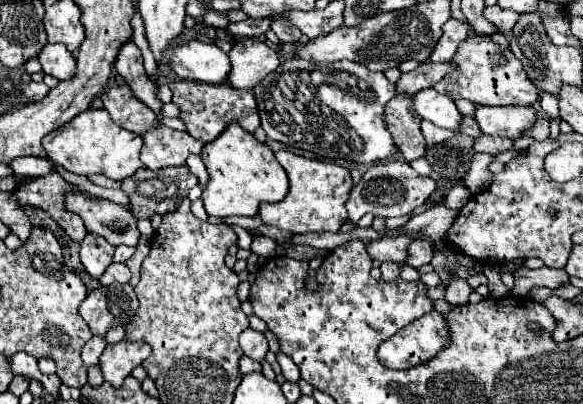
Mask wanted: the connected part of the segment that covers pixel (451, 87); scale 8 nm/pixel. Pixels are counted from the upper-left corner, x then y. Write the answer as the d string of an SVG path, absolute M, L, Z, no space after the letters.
M470 34L460 46L460 50L452 58L458 64L458 70L448 74L448 78L440 80L434 90L440 94L458 100L466 98L478 106L510 106L510 104L524 104L532 106L538 100L538 90L526 76L520 60L512 54L510 48L502 48L488 40L482 34Z

